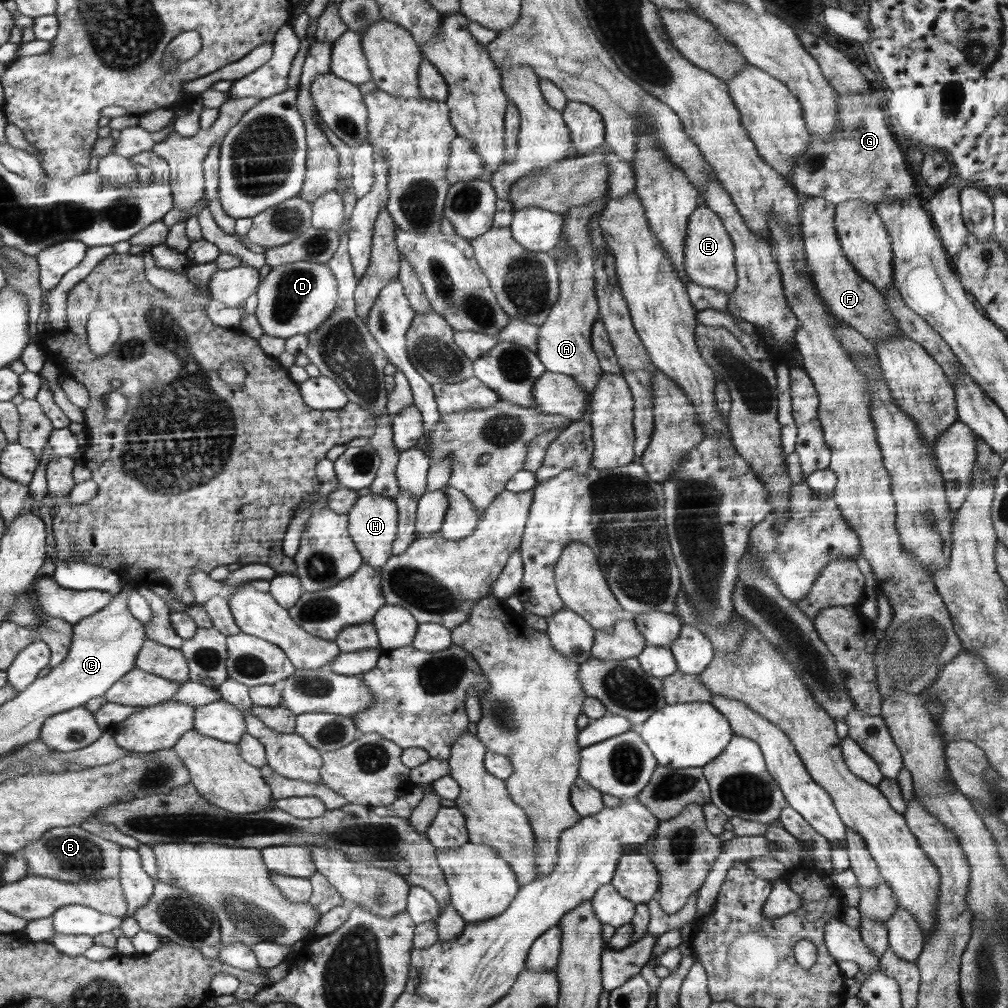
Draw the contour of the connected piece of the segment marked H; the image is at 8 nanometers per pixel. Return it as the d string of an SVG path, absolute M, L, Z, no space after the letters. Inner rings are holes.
M362 492L347 514L350 520L350 534L356 548L363 555L363 564L381 567L390 560L392 546L398 540L399 509L395 499L388 495Z

